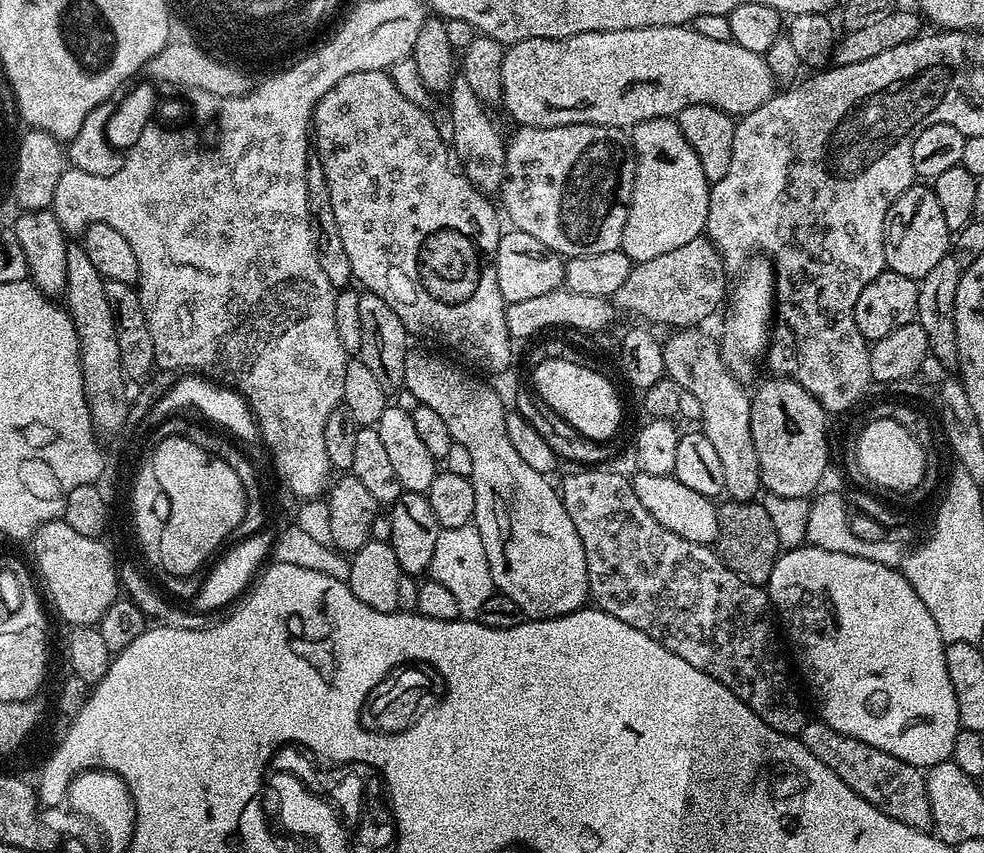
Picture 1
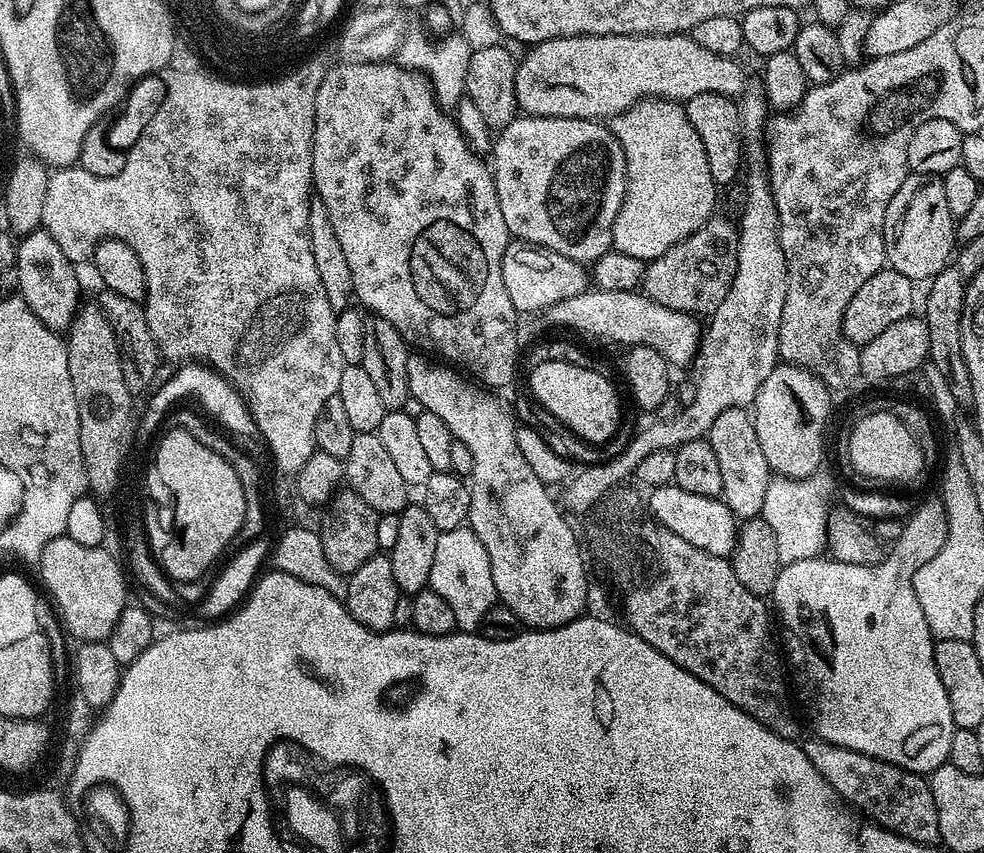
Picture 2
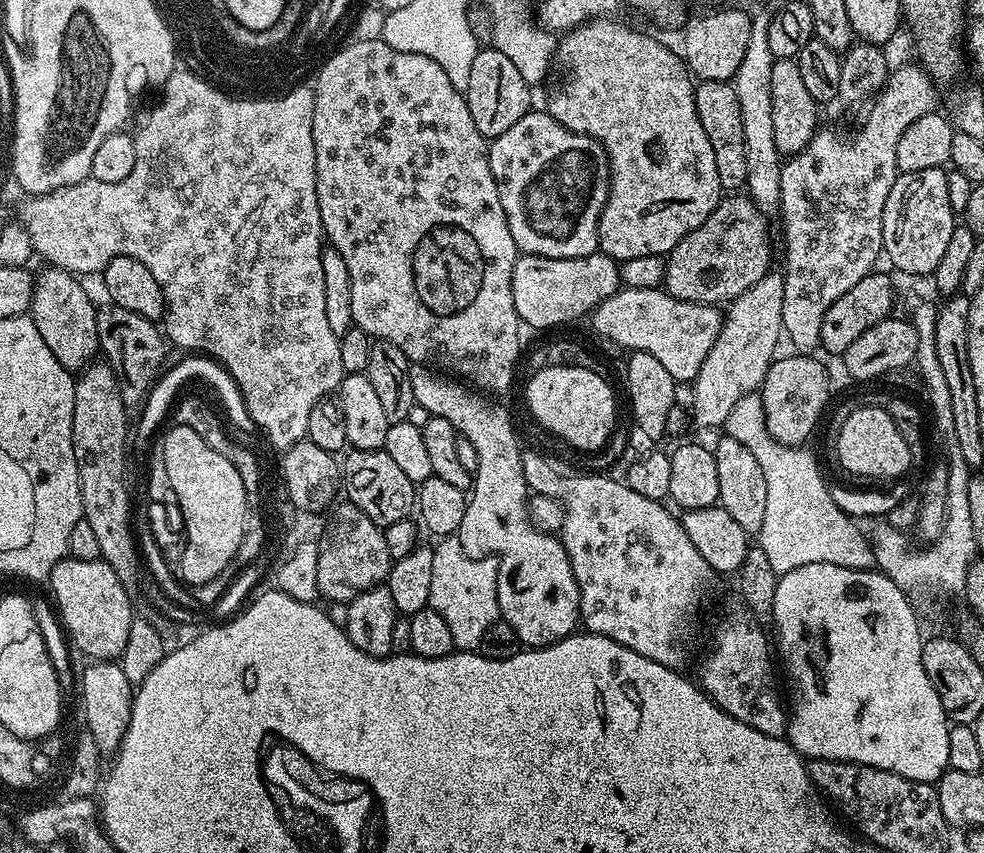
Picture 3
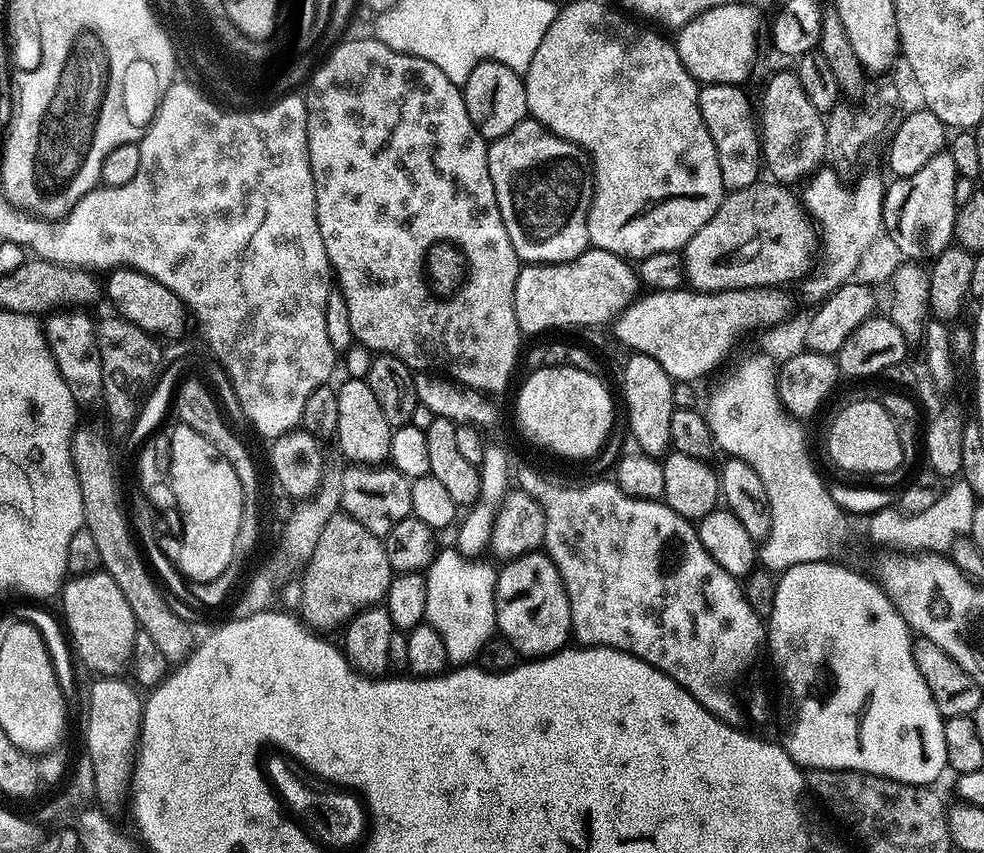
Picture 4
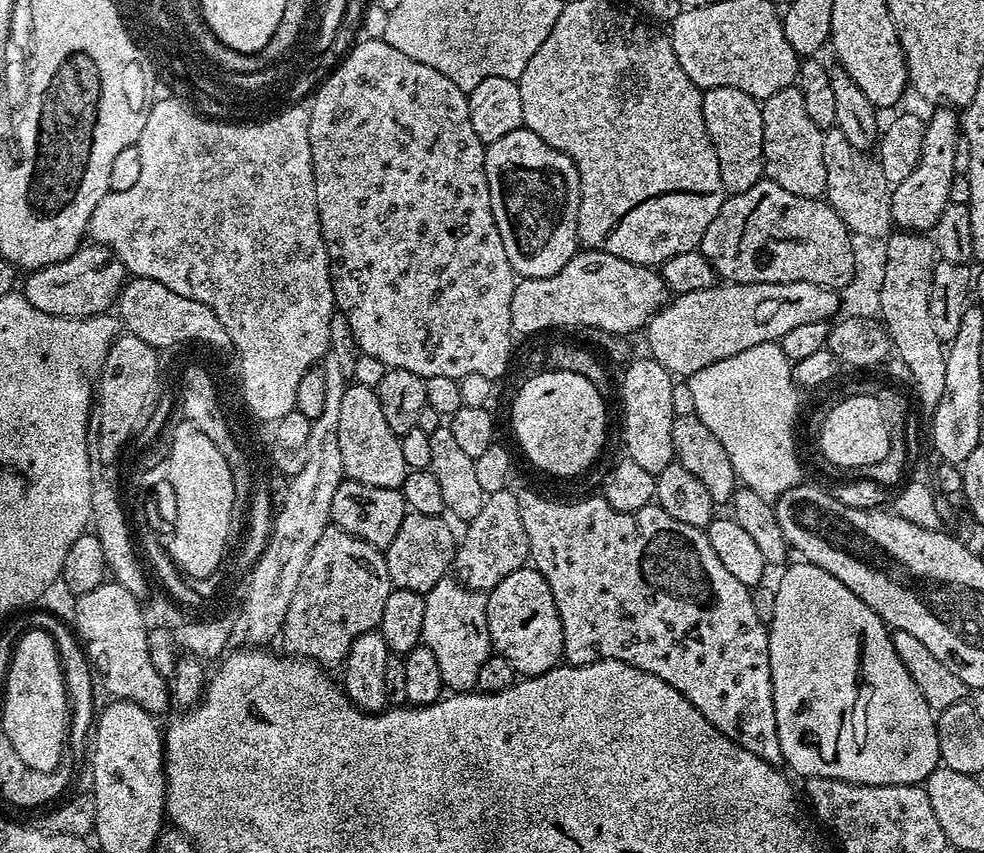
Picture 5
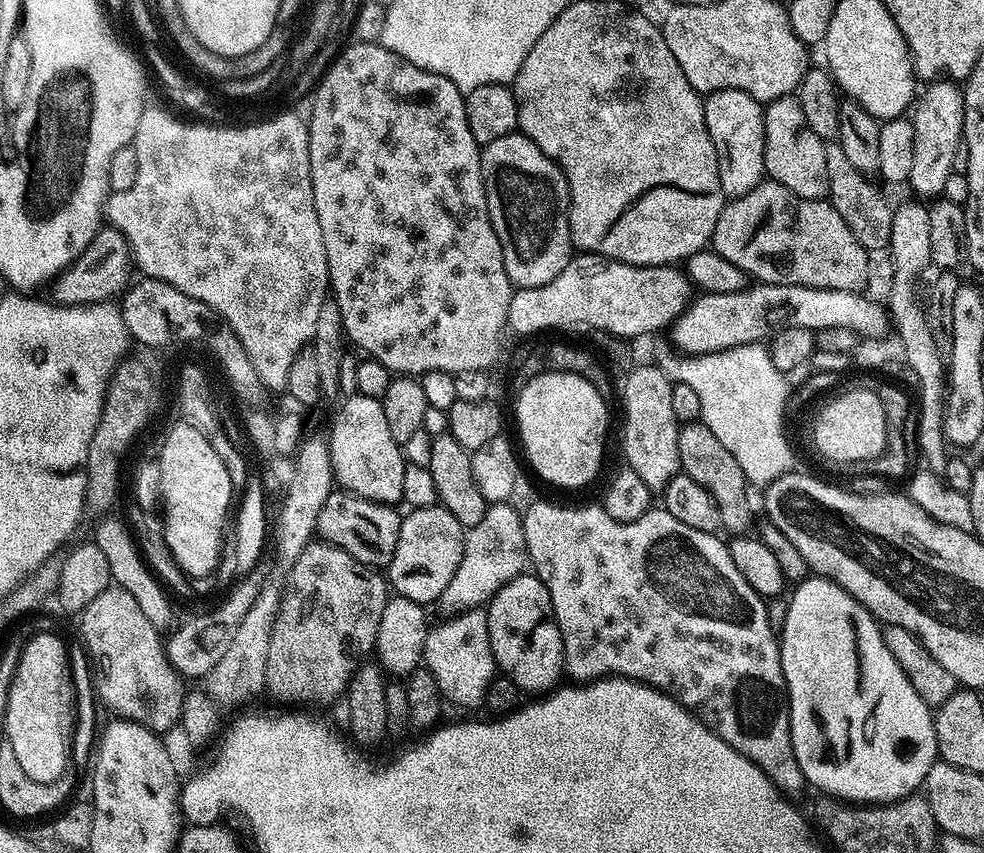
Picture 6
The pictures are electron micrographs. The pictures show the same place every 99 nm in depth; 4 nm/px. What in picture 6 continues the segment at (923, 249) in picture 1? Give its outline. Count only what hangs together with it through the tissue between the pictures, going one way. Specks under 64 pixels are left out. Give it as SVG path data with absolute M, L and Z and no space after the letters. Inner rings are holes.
M943 78L929 83L925 88L928 89L924 93L923 91L919 93L910 116L914 126L914 166L910 170L907 183L917 192L913 192L917 197L936 198L943 193L946 178L952 173L954 150L958 150L958 146L962 143L964 93L953 81Z

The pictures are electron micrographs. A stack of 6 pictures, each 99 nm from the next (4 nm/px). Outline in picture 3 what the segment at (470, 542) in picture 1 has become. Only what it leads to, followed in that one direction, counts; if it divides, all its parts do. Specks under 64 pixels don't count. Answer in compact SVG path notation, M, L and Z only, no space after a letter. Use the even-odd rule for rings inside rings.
M444 538L432 548L434 571L430 581L429 605L442 616L460 650L479 649L482 634L500 614L498 606L499 559L493 556L468 556L465 541L460 538Z

